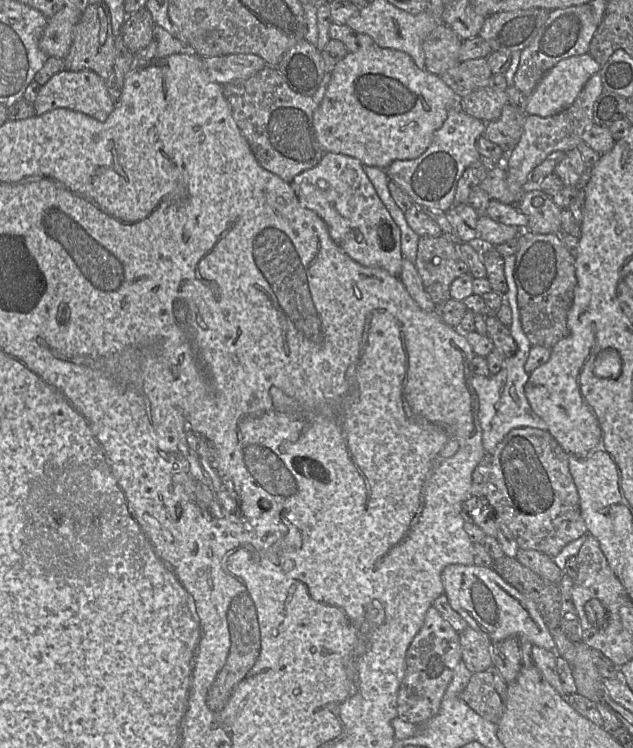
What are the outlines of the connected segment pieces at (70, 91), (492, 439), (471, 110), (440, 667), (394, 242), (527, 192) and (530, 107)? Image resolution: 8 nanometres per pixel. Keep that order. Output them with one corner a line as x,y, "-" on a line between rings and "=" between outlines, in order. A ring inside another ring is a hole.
61,70
42,85
33,103
35,115
42,115
57,108
67,108
81,112
99,121
105,121
114,110
112,100
105,83
105,79
92,70
69,71
=
516,255
504,257
504,274
507,282
505,301
512,312
512,322
509,326
510,333
517,344
516,353
504,359
500,371
487,377
472,375
472,387
476,391
479,407
478,418
483,431
482,445
487,454
491,454
503,438
515,428
532,427
548,430
547,424
532,410
524,391
524,386
529,379
525,371
525,363
532,345
524,334
517,305
517,287
514,281
514,266
=
504,74
492,75
488,84
464,96
460,101
460,110
484,121
495,121
508,103
508,84
=
431,606
426,612
422,628
406,652
405,674
397,698
397,718
418,726
434,717
439,712
443,696
460,661
462,650
459,633
=
327,152
317,166
296,175
290,184
300,204
314,211
326,223
333,241
351,259
400,278
403,260
401,231
358,159
=
529,186
523,191
517,208
527,217
529,231
537,234
558,233
561,236
562,209
538,186
=
588,52
559,61
545,73
527,97
526,114
549,117
565,110
574,103
588,79
599,73
600,68
601,65

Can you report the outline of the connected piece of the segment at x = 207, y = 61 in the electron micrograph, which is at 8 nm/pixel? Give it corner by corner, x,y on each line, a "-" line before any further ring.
253,54
202,57
202,62
210,77
222,85
248,78
268,66
262,58

